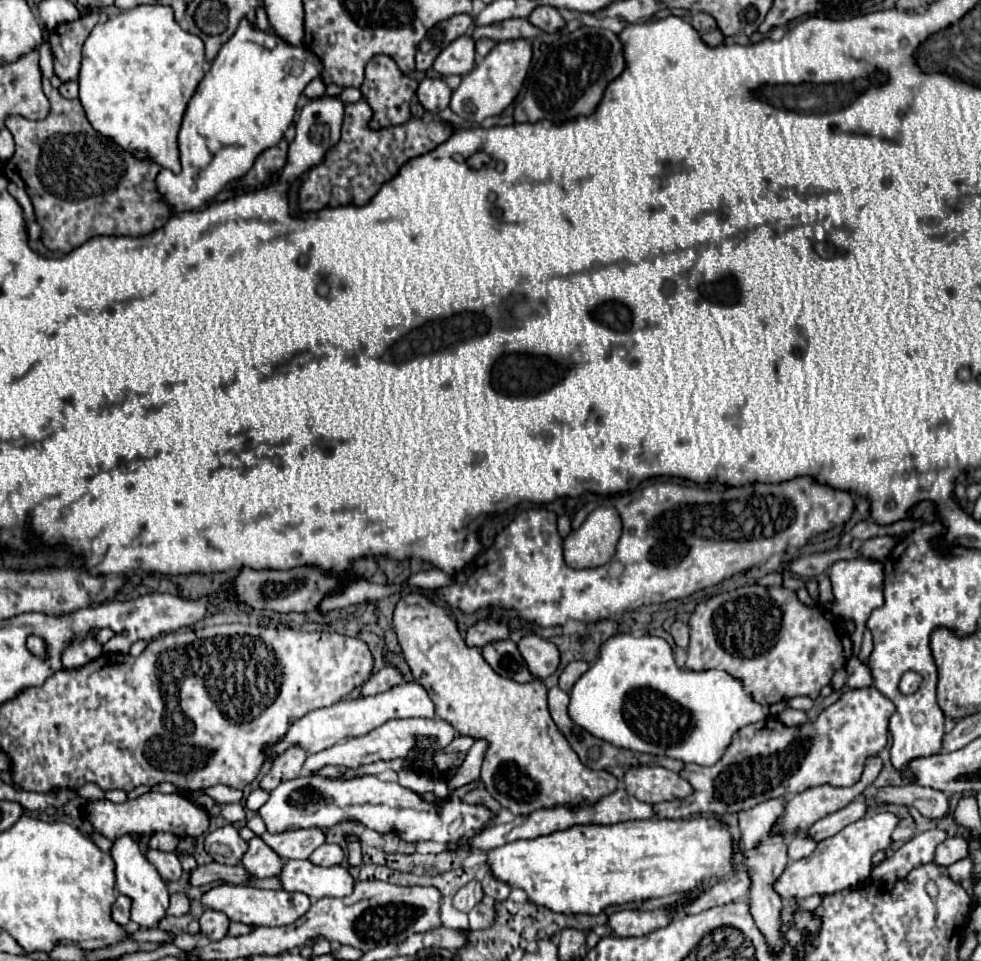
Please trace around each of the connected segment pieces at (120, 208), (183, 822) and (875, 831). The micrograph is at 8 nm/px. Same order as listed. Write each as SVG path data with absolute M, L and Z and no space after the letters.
M43 78L43 84L47 84L45 94L51 102L49 116L39 122L25 120L23 116L9 116L5 122L17 146L15 156L9 160L9 164L27 186L27 194L35 208L35 218L43 230L41 242L53 252L67 254L93 236L145 236L153 230L163 228L171 218L171 208L155 190L155 176L161 168L151 158L139 160L131 152L115 144L111 138L95 132L85 118L83 106L77 98L63 98L51 86L49 78Z
M147 792L139 798L125 800L121 804L109 802L109 800L97 800L89 804L87 820L93 824L93 828L103 834L109 840L115 840L123 834L131 836L149 836L155 832L171 832L175 836L201 836L209 826L209 814L205 808L199 808L191 802L191 798L183 794L161 794L161 792Z
M877 812L873 816L863 816L857 822L839 830L839 834L825 838L817 844L815 852L807 858L791 862L775 884L781 898L805 898L811 894L835 894L839 890L863 884L871 874L871 856L893 844L893 830L899 824L899 816L893 812Z

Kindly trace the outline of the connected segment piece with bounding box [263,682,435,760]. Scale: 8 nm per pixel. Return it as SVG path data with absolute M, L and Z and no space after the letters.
M405 682L383 694L341 700L327 708L317 708L311 714L305 714L303 718L295 720L289 726L287 734L283 734L283 738L279 738L279 742L271 742L271 746L263 746L263 754L267 760L275 760L291 746L299 746L307 752L321 752L321 750L331 748L333 744L343 742L347 738L363 736L393 718L433 718L433 716L435 716L435 706L433 706L431 698L427 696L425 688L417 682Z

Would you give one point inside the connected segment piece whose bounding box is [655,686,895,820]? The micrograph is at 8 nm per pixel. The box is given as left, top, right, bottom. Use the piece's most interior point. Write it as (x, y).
(766, 760)

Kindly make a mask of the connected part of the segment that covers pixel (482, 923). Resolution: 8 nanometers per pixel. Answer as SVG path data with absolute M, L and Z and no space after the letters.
M483 898L471 912L469 912L469 920L471 920L471 930L481 930L481 928L489 928L495 922L495 902L491 898Z

